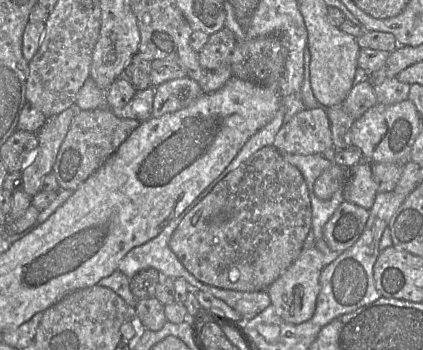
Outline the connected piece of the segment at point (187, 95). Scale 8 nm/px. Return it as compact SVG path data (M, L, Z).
M187 76L166 81L155 88L152 117L181 110L203 93L199 83Z

